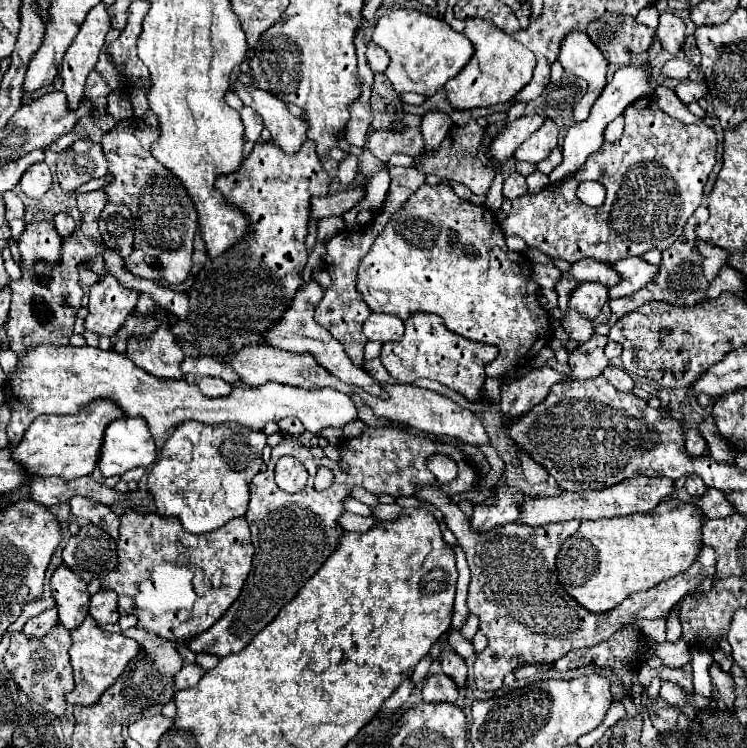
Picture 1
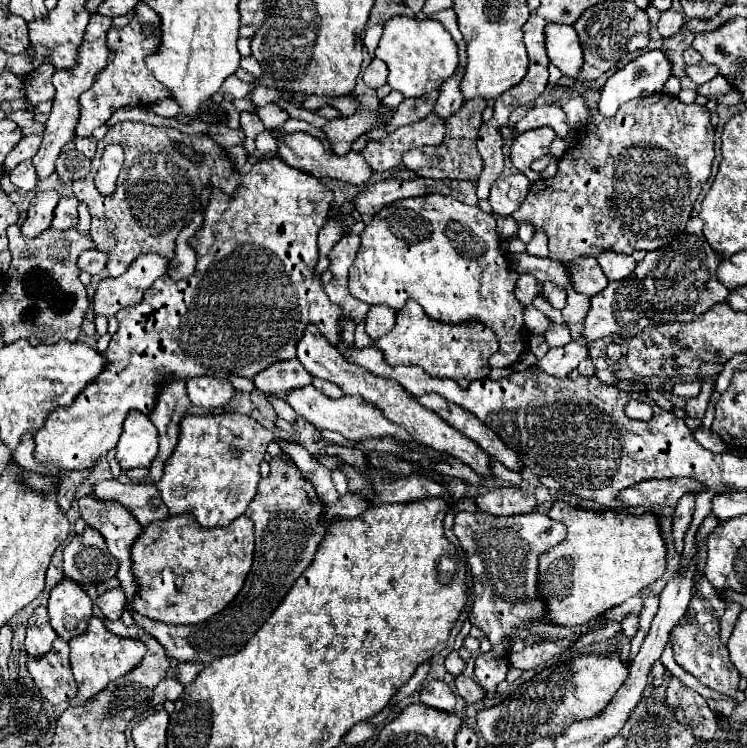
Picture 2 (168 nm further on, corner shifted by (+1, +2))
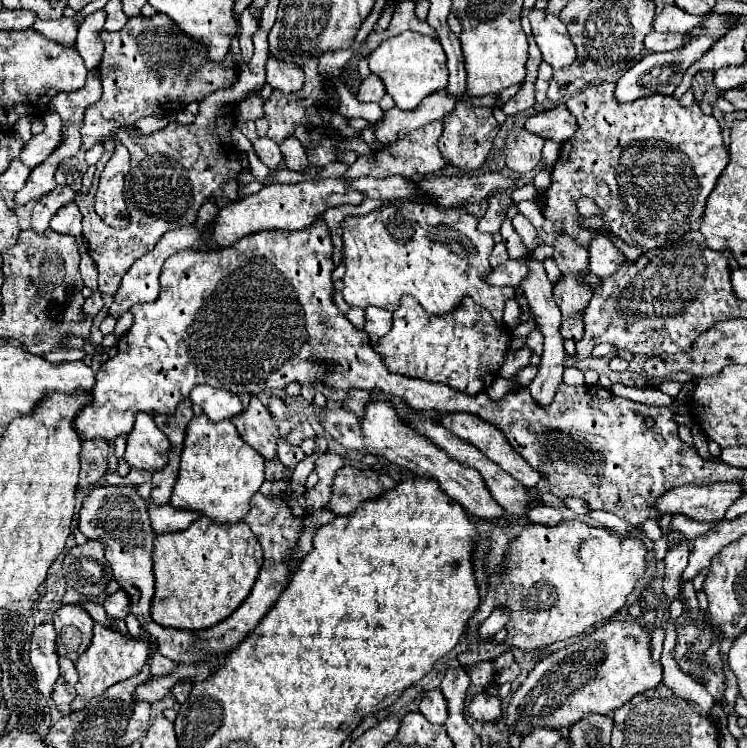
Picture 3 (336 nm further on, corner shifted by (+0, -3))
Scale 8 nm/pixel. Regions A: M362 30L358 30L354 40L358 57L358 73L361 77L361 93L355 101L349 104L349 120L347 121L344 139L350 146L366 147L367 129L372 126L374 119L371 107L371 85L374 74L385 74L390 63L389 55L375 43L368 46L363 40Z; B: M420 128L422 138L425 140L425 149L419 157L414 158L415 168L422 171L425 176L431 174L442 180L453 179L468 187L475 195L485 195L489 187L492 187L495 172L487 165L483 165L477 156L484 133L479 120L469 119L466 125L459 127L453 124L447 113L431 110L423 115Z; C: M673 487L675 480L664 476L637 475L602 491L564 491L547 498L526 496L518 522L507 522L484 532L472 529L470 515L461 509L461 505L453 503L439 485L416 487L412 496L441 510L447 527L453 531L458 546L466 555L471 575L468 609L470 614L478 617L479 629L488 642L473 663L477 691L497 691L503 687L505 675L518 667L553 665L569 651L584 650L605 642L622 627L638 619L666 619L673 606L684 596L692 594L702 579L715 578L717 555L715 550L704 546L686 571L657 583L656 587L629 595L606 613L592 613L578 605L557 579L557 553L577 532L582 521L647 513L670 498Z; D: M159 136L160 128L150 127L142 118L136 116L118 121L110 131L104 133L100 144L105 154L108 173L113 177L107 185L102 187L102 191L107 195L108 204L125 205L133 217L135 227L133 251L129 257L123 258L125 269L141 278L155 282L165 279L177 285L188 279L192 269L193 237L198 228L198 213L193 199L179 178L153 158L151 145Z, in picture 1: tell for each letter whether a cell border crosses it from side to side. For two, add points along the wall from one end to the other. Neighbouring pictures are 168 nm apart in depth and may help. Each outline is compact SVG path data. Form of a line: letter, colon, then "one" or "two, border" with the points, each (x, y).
A: two, border (367, 46), (364, 56), (368, 66), (374, 73)
B: two, border (453, 124), (435, 150), (423, 150)
C: two, border (581, 521), (573, 518), (567, 521), (547, 522), (543, 525), (534, 526), (518, 522)
D: one

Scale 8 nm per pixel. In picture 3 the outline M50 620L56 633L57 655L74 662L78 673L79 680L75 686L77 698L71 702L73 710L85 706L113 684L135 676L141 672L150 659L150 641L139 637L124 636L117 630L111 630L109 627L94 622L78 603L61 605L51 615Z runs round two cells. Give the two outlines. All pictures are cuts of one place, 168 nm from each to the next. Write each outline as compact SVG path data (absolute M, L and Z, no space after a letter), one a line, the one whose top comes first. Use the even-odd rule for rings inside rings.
M78 603L61 605L50 620L56 633L57 655L77 661L91 644L96 622Z
M95 623L89 648L74 662L79 680L75 686L77 698L71 702L71 708L77 710L77 708L85 706L93 698L103 694L113 684L128 680L131 676L141 672L150 659L151 648L149 646L150 641L147 639L124 636L117 630L111 630L109 627Z

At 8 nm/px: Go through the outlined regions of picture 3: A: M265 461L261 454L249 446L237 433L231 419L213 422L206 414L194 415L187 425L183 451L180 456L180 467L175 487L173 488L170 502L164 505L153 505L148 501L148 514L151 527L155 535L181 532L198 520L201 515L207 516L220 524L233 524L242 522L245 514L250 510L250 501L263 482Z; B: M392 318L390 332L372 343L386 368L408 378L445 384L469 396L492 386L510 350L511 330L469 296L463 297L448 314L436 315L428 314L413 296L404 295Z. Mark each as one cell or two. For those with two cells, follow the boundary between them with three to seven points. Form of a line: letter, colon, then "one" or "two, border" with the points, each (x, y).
A: two, border (168, 504), (185, 509), (202, 514)
B: one

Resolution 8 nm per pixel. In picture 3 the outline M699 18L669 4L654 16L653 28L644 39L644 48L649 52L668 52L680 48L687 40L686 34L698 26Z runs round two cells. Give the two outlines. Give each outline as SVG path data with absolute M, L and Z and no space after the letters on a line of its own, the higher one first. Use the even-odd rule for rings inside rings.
M669 4L654 16L653 30L661 33L686 35L693 27L698 26L699 18L684 12L678 6Z
M651 29L644 39L644 48L649 52L668 52L680 48L687 40L686 35L677 33L661 33Z

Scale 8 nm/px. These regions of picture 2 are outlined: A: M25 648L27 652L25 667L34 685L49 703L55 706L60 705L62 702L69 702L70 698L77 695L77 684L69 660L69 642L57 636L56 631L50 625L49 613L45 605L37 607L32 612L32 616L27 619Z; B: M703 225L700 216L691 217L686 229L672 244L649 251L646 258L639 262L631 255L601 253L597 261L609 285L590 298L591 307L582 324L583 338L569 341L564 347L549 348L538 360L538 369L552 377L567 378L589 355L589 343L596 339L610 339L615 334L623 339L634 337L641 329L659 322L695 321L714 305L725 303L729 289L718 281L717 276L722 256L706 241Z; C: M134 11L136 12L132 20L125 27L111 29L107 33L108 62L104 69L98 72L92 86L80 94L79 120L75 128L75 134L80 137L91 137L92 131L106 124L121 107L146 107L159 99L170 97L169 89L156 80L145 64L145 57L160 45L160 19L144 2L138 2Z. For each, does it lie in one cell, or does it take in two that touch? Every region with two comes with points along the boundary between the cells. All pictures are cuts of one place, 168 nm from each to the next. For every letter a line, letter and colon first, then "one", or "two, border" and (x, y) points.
A: two, border (57, 636), (51, 643), (50, 648), (43, 654), (27, 656)
B: two, border (637, 262), (634, 271), (628, 278), (609, 282)
C: one

